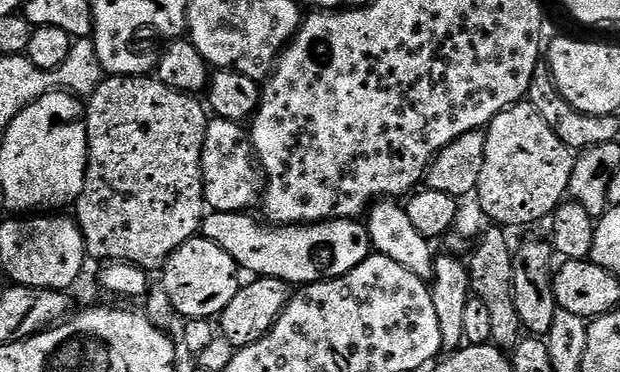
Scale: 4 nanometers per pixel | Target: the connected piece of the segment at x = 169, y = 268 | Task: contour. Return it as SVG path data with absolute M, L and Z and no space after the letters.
M201 237L184 241L180 249L169 255L160 268L162 274L162 291L166 294L168 302L174 306L178 315L183 315L183 320L207 319L213 320L222 314L222 310L236 297L240 286L240 268L238 262L220 245Z

